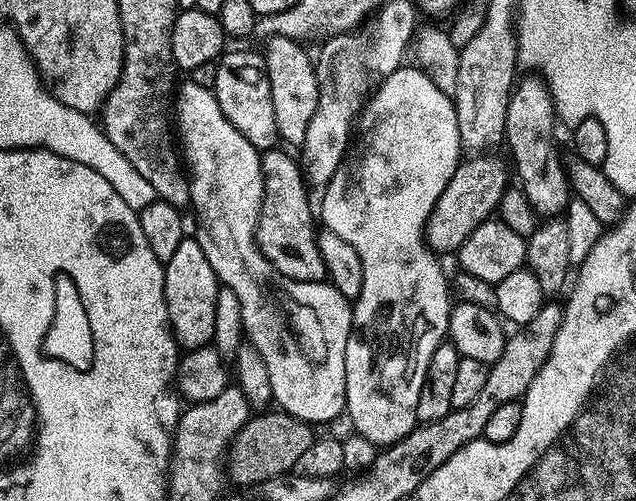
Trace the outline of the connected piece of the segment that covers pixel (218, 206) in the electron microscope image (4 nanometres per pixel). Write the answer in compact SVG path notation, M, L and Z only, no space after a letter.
M189 79L185 80L174 94L174 109L174 125L190 174L191 208L196 209L196 217L200 220L200 230L194 233L196 242L202 251L206 251L206 259L210 259L210 267L214 267L216 280L223 288L238 295L244 335L247 344L253 345L258 355L262 355L262 363L266 363L273 402L299 421L317 423L334 420L346 409L346 343L352 334L353 302L327 280L294 281L283 277L273 265L265 262L260 248L256 246L256 219L260 204L264 201L262 157L257 146L244 138L222 115L215 92L198 87Z

